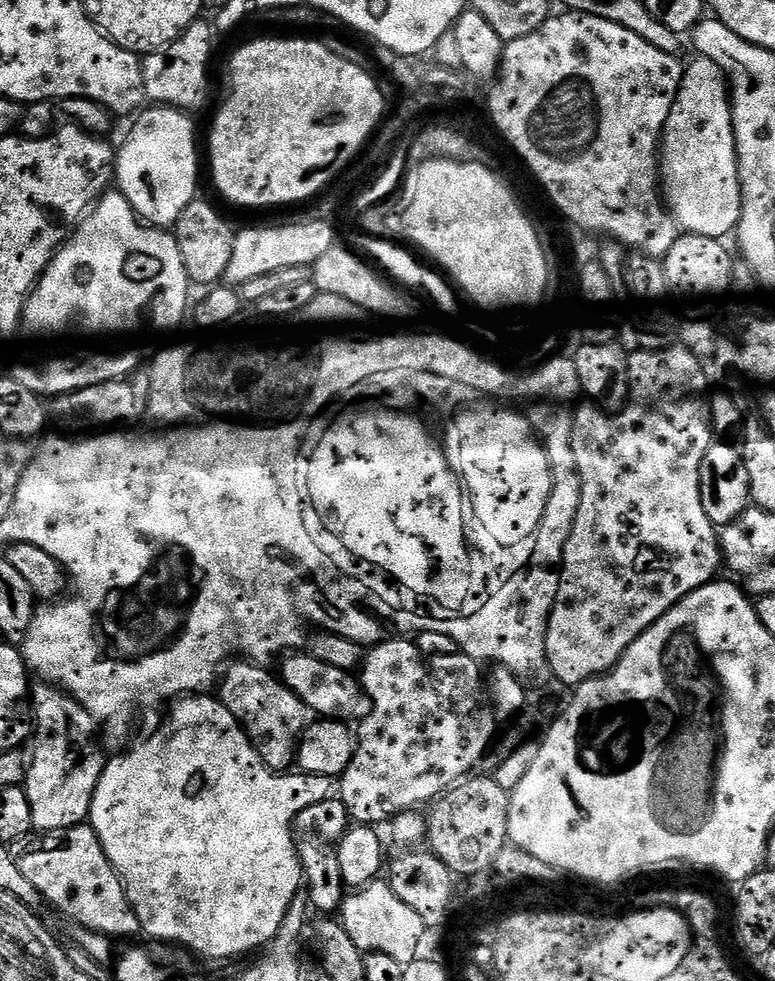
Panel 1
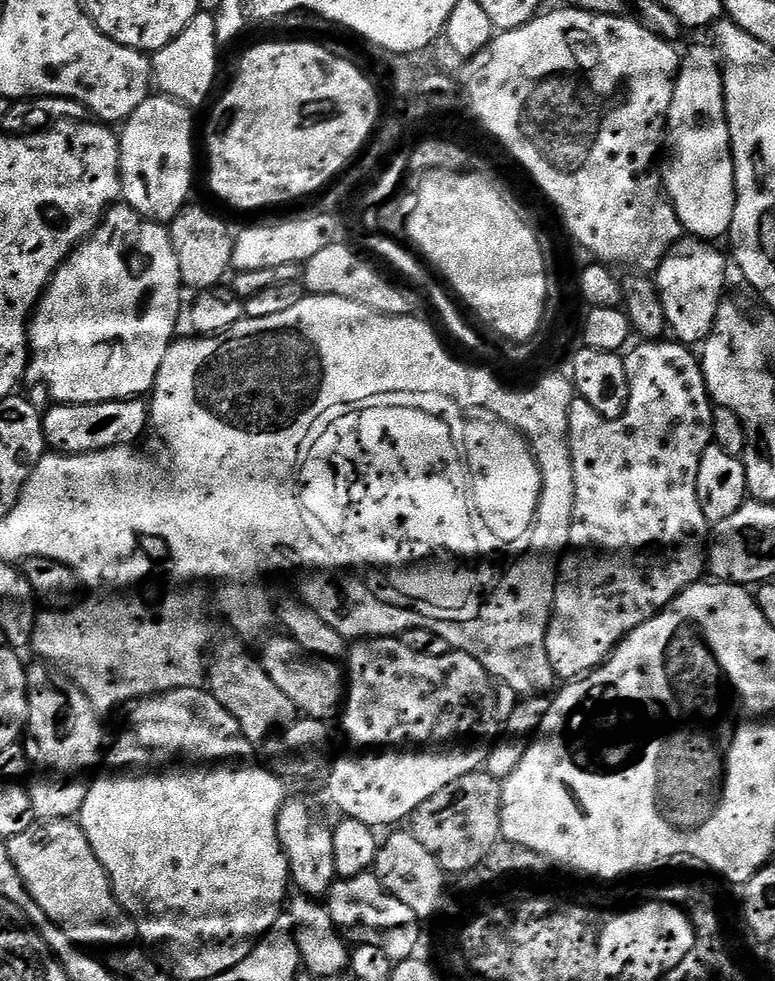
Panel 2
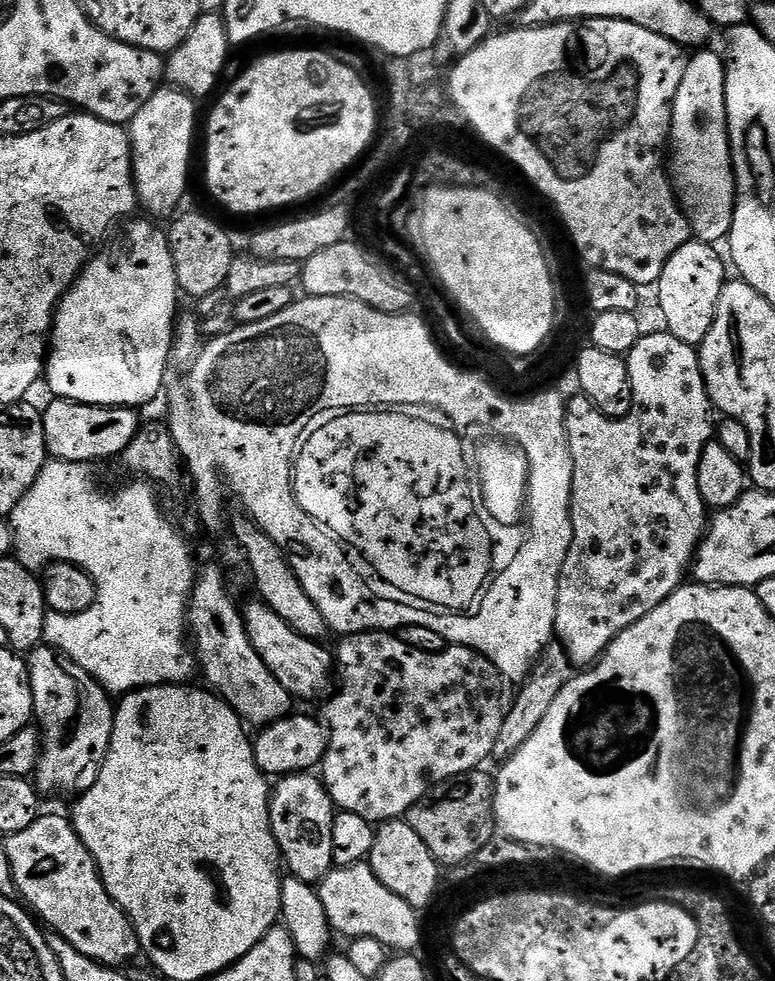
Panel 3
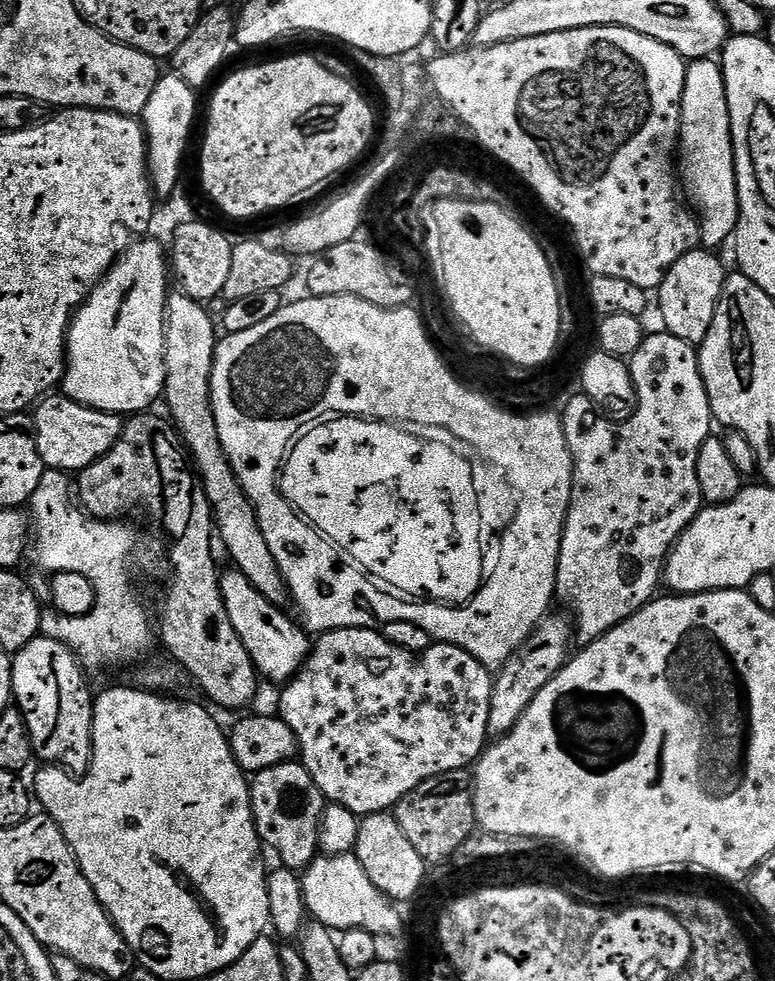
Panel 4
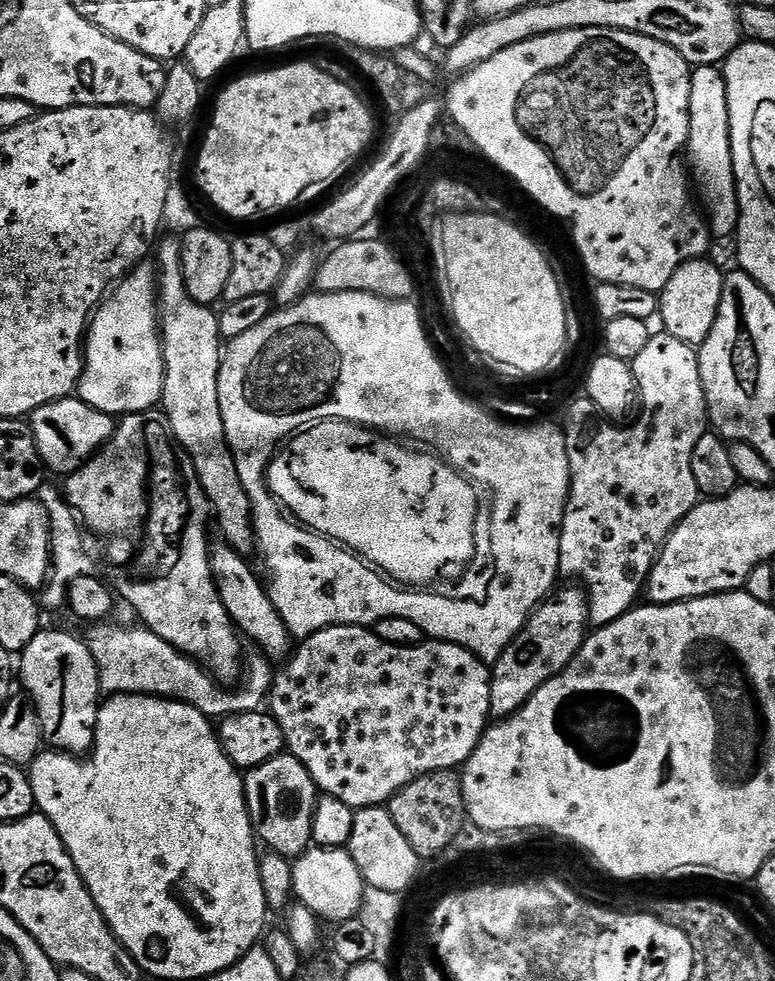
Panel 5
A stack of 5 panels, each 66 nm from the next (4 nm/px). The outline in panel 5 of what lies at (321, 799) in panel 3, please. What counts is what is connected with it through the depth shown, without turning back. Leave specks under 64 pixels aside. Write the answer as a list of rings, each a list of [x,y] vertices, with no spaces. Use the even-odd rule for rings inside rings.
[[[281,754],[275,756],[272,760],[268,760],[265,764],[260,764],[258,767],[251,769],[244,776],[244,797],[254,825],[254,831],[259,843],[265,849],[289,858],[302,856],[308,851],[313,843],[312,823],[314,822],[318,789],[316,783],[310,778],[306,766],[302,766],[302,762],[298,762],[298,758],[294,758],[291,754]]]

